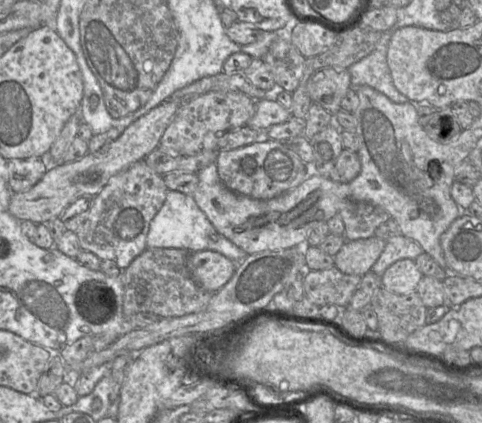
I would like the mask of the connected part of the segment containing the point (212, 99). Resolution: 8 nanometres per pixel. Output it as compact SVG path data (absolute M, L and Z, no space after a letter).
M209 92L181 104L161 137L159 148L167 153L195 155L217 150L219 140L247 125L256 111L256 101L241 92Z

